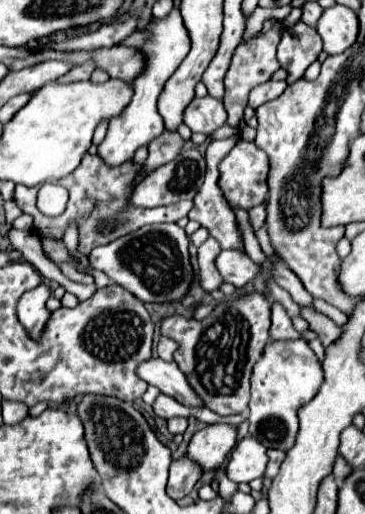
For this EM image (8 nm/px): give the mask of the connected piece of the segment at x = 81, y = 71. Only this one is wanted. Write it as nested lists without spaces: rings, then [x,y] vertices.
[[[88,60],[81,66],[73,68],[67,75],[59,78],[60,83],[70,83],[73,81],[83,81],[90,78],[90,75],[95,69],[95,64],[92,60]]]

